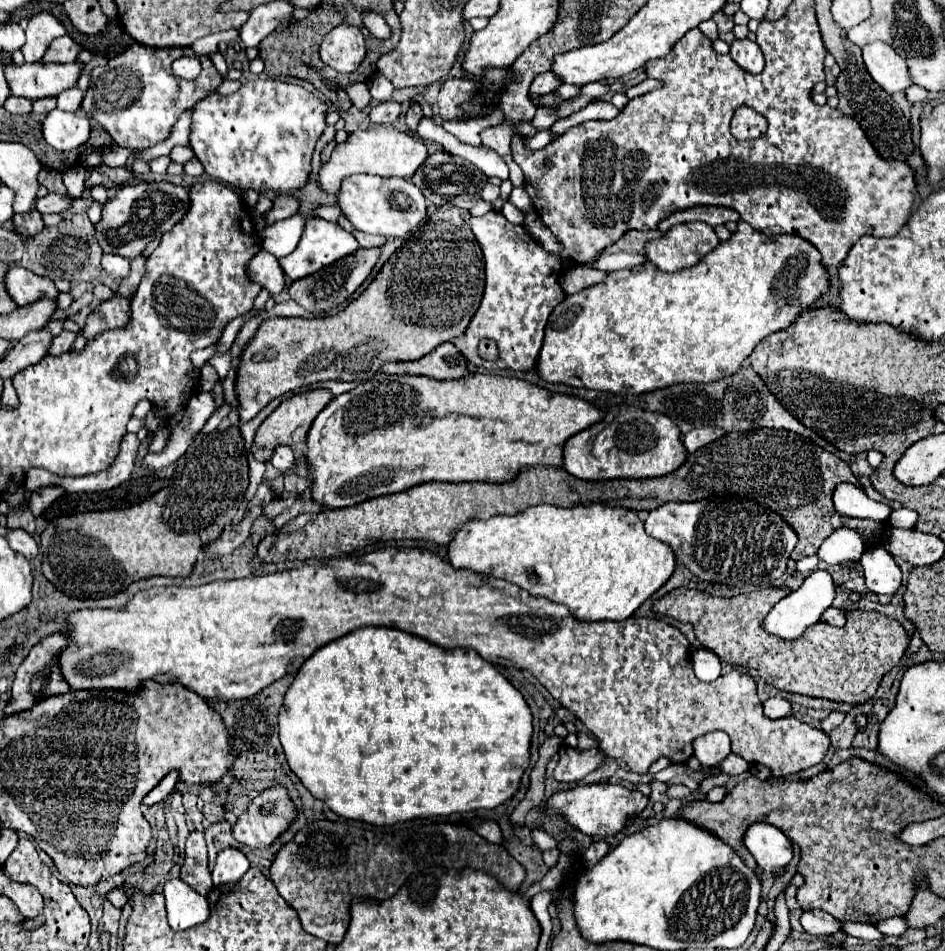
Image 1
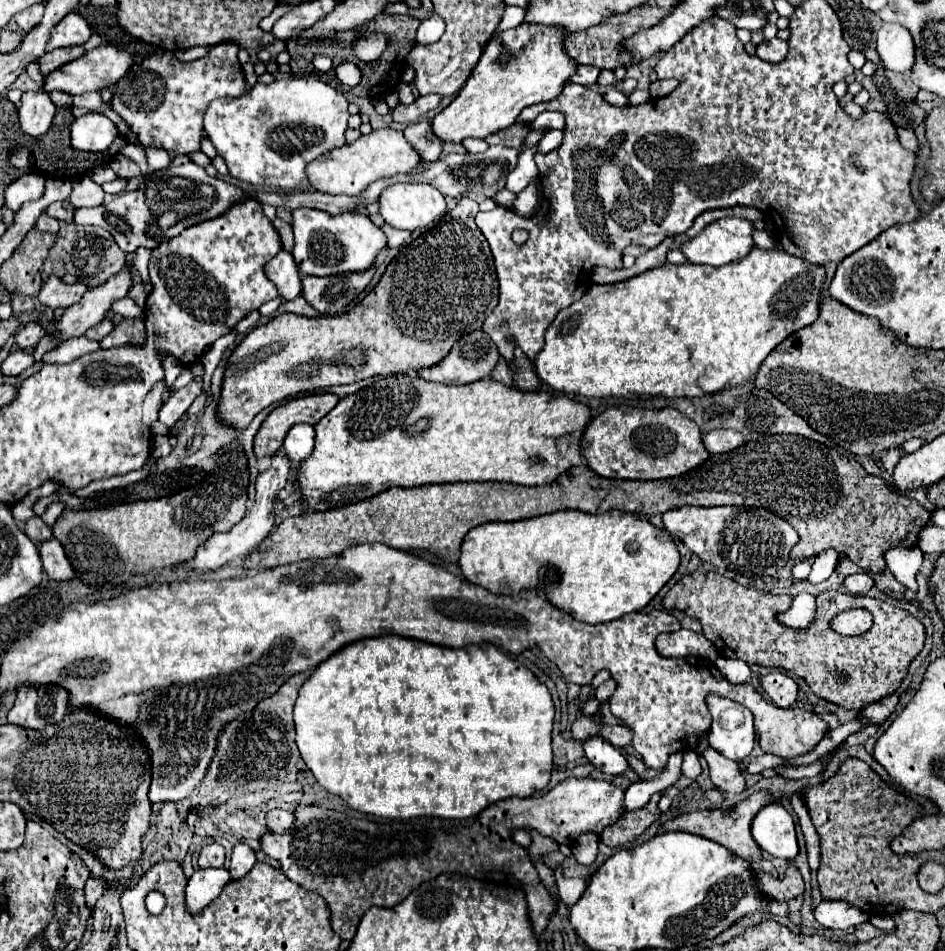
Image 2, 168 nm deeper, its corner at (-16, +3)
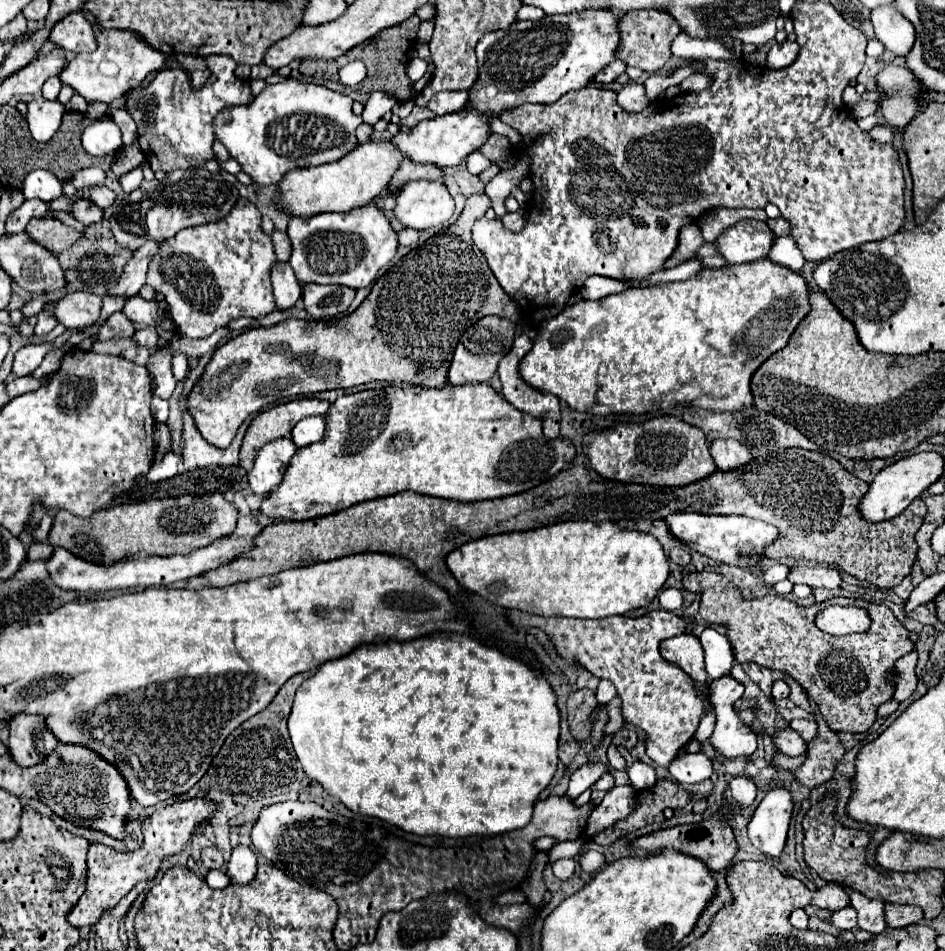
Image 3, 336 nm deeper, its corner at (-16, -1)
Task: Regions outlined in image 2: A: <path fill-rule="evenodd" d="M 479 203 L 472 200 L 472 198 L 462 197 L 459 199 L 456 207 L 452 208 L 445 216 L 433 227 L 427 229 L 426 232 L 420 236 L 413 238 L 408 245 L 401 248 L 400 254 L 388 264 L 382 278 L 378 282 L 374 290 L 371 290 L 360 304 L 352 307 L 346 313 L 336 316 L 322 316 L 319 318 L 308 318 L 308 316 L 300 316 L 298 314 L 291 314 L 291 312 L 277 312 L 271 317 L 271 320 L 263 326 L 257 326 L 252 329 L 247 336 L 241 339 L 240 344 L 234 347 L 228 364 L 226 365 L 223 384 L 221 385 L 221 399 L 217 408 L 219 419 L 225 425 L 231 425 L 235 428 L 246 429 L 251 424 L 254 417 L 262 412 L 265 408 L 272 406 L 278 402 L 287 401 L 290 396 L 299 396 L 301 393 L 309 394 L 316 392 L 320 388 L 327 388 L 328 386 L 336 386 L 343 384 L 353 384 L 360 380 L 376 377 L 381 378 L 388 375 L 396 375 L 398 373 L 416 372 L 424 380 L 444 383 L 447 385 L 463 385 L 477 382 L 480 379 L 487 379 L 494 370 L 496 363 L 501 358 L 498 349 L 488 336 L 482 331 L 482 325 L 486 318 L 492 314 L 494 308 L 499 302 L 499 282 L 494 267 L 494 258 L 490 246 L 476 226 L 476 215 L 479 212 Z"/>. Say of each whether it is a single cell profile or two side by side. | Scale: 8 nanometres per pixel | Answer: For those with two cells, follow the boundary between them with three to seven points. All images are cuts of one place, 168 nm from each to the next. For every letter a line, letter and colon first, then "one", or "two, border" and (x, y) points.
A: two, border (481, 329), (465, 333), (437, 363), (427, 367), (420, 367), (415, 371)

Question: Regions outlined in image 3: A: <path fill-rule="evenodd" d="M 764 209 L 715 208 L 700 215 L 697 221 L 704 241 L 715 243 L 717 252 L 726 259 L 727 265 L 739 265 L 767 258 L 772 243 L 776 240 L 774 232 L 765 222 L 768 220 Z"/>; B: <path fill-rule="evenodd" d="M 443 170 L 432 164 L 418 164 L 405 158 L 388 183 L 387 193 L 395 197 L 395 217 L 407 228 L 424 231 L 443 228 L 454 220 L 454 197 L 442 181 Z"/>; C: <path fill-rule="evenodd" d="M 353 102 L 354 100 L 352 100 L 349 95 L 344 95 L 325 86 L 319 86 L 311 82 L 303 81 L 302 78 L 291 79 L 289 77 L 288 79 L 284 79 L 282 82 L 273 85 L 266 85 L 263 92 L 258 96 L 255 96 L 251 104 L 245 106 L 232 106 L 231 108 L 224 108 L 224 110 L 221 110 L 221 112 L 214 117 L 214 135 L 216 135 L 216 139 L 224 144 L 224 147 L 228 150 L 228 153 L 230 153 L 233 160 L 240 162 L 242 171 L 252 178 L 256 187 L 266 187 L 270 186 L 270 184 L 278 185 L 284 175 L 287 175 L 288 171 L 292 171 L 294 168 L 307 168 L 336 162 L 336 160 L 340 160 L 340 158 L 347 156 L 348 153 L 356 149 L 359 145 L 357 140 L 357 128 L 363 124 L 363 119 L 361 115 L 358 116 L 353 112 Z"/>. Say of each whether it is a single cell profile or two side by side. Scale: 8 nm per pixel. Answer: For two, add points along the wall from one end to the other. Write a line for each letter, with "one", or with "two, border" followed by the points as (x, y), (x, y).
A: two, border (764, 221), (753, 218), (740, 219), (730, 225), (715, 242)
B: two, border (441, 181), (437, 179), (409, 181), (395, 197)
C: one

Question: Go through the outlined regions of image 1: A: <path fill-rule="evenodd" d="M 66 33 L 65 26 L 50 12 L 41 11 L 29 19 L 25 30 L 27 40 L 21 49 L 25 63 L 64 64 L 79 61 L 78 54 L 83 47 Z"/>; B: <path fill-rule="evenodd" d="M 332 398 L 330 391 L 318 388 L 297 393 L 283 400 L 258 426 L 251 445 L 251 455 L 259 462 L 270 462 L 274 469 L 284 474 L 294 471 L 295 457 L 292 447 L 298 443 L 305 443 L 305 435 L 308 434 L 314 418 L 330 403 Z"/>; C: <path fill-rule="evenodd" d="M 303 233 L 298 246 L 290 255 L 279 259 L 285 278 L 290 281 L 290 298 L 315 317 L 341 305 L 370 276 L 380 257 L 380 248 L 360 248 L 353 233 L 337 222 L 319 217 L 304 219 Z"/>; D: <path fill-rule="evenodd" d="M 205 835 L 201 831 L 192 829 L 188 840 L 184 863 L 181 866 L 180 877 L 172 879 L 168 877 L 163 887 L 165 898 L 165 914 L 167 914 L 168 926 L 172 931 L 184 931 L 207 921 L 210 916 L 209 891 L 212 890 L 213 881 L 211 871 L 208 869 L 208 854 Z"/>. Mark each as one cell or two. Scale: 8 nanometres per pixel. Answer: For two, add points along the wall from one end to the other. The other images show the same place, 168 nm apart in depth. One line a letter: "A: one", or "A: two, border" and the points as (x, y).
A: two, border (66, 35), (63, 34), (57, 37), (47, 47), (39, 61)
B: two, border (291, 447), (288, 444), (279, 444), (272, 451), (269, 461)
C: two, border (359, 248), (313, 273), (290, 282)
D: two, border (178, 878), (181, 878), (207, 897)

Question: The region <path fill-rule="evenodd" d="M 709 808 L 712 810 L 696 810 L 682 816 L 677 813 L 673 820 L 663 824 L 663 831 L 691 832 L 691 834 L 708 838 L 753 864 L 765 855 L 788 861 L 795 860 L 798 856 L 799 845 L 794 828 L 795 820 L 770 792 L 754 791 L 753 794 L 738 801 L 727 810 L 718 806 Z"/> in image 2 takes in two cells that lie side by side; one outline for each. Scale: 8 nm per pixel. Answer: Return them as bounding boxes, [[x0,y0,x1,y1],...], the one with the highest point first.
[[663,790,778,864],[751,802,798,860]]

